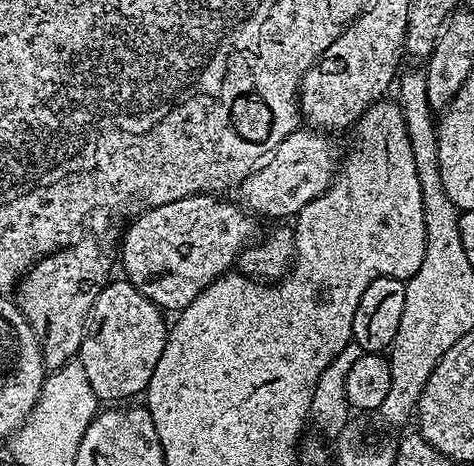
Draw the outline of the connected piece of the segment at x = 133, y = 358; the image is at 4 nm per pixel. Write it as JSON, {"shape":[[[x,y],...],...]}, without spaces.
{"shape":[[[119,277],[116,283],[109,281],[97,293],[77,358],[85,365],[89,386],[100,401],[127,401],[130,395],[142,396],[146,392],[153,369],[157,369],[157,361],[161,361],[165,349],[169,323],[163,318],[161,308],[146,299],[126,278]]]}

